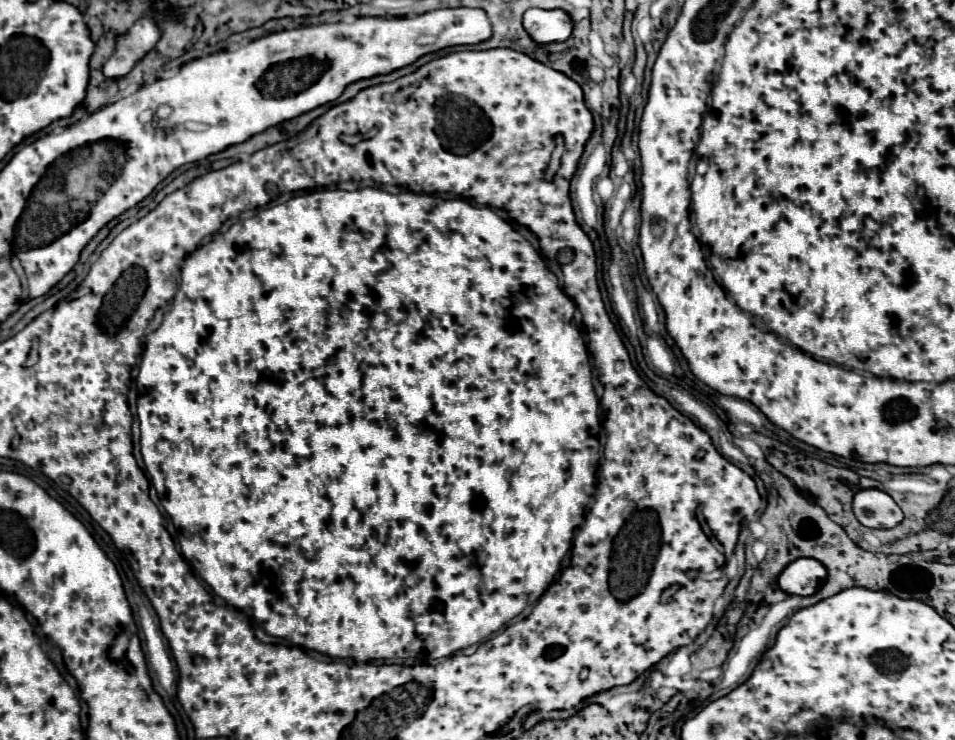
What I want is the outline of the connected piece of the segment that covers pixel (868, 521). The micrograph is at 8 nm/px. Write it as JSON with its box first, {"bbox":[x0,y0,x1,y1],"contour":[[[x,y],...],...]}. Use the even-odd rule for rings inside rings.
{"bbox":[852,489,904,529],"contour":[[[878,489],[858,491],[852,507],[854,507],[854,515],[858,517],[858,521],[872,529],[896,527],[904,519],[894,499],[888,493],[878,491]]]}

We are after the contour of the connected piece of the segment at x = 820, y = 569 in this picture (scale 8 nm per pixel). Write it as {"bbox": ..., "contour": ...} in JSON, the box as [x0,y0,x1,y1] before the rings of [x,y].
{"bbox":[778,559,826,595],"contour":[[[796,559],[778,577],[782,591],[790,595],[812,595],[826,583],[826,567],[816,559]]]}

